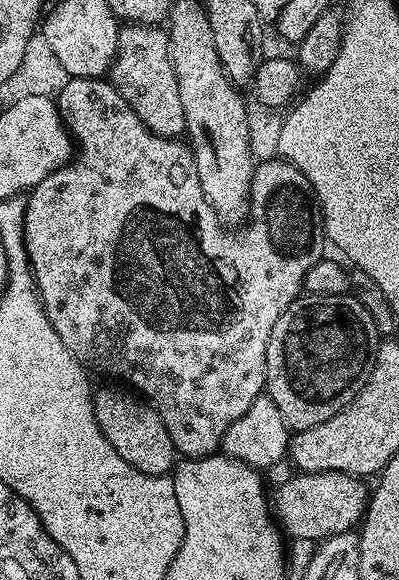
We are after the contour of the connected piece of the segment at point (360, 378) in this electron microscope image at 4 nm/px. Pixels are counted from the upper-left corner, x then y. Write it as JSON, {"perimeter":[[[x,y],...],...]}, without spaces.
{"perimeter":[[[307,294],[285,308],[269,334],[265,392],[271,397],[277,410],[281,410],[288,429],[312,428],[333,418],[333,414],[337,414],[342,408],[348,408],[357,398],[361,386],[369,382],[369,374],[373,370],[373,362],[380,343],[381,337],[373,322],[373,314],[369,314],[369,310],[365,310],[363,303],[356,300],[354,295]]]}

